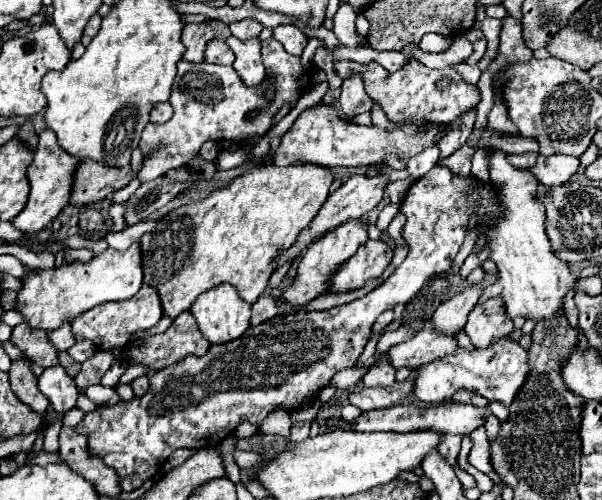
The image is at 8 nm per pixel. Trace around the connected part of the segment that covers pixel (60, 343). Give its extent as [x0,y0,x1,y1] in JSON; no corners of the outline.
[48,323,74,351]

